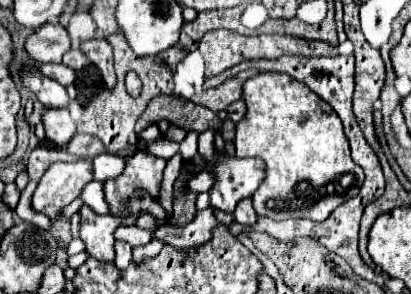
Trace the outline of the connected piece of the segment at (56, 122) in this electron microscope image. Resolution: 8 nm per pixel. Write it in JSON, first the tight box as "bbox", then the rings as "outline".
{"bbox":[42,108,76,148],"outline":[[[44,108],[42,124],[46,130],[46,138],[52,140],[60,148],[64,148],[68,144],[68,140],[76,134],[76,124],[72,122],[66,108],[56,108],[56,110]]]}

